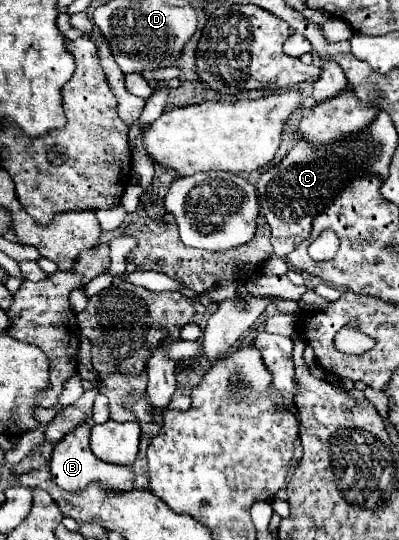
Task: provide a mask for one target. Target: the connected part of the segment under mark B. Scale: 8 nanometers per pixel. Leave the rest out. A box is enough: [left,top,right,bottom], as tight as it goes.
[50,424,134,492]

